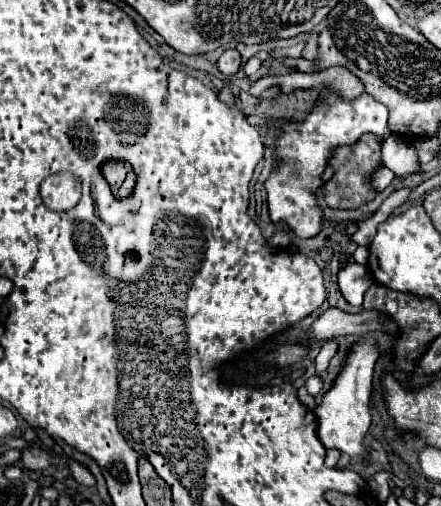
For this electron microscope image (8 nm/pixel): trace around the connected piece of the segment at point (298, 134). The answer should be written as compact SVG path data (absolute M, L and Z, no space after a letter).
M329 90L319 96L317 106L303 122L283 126L283 134L277 140L275 150L277 164L265 182L271 222L285 222L299 238L315 236L321 228L321 210L313 192L321 186L321 174L331 158L333 146L355 144L365 132L373 132L379 138L387 136L387 108L369 98L369 94L347 102Z

